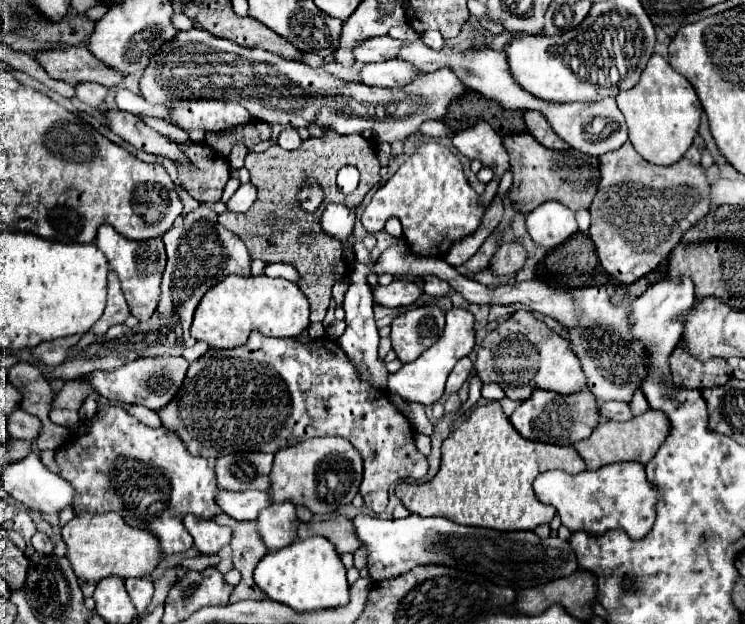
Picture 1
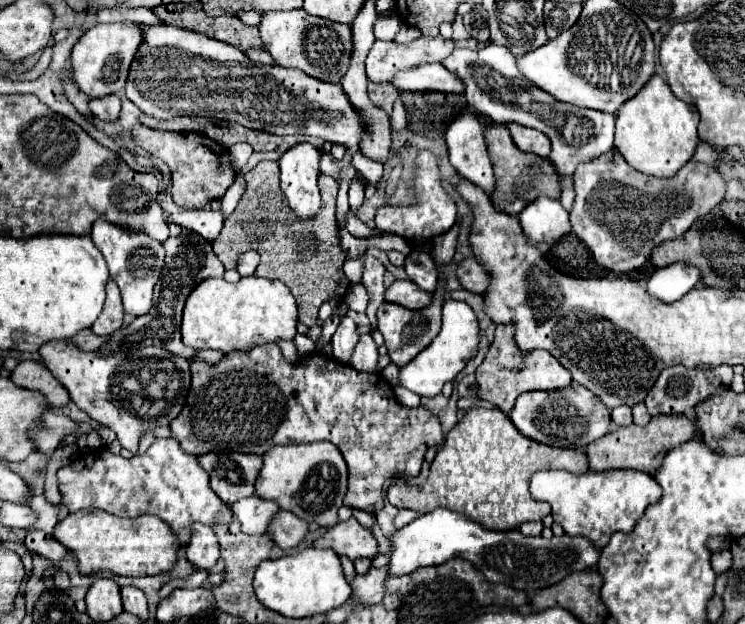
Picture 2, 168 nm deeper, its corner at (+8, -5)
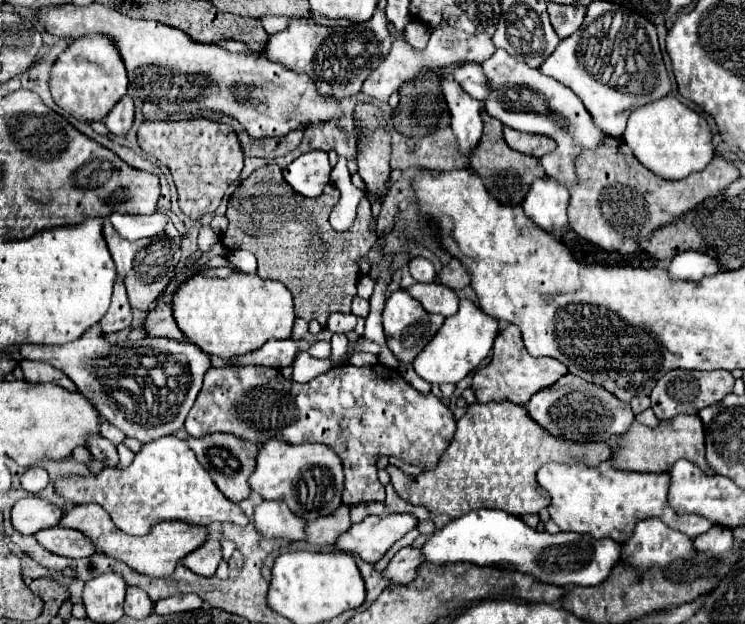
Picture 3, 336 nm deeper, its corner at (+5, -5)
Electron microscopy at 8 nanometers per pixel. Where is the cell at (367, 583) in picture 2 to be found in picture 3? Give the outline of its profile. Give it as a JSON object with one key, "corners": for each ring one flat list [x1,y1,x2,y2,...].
{"corners":[[405,547,391,559,391,563,381,573,389,585,407,585,411,579,415,579,417,567,419,567,419,549]]}

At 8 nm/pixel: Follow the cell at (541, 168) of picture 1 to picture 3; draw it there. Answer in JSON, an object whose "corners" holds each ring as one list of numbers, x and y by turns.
{"corners":[[483,111,483,123,485,123,485,131,483,137,475,149,475,153,471,155,471,167,477,171,477,175,483,179,487,191,501,203,507,205,521,205,531,183,535,179,545,179,543,167,539,163,539,159,531,157,531,155,523,155,515,149,511,149,505,139,503,139,503,123,489,117]]}

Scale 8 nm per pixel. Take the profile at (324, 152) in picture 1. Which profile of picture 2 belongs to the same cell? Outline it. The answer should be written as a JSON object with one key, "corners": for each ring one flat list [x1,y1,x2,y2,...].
{"corners":[[262,161,244,175,244,195,234,213,224,221,224,227,220,235,214,239,212,247,216,249,216,255,220,257,226,269,234,269,234,263,242,253,250,249,258,251,260,265,254,275,280,279,292,291,298,303,298,319,304,325,312,327,318,319,320,305,334,297,342,299,350,287,350,281,342,271,346,253,340,245,340,229,334,217,338,183,332,177,320,174,318,186,322,207,314,217,300,219,290,209,288,199,282,195,278,179,278,163,272,161]]}

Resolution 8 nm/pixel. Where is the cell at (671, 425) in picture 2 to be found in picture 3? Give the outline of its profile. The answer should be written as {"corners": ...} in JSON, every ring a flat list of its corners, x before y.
{"corners":[[677,415,673,419,659,421,657,427,645,427,639,421,633,421,631,427,621,435,619,445,611,449,611,465,623,471,649,471,649,473,667,473,671,465,685,457,695,465,715,473,705,461,705,433,699,415]]}

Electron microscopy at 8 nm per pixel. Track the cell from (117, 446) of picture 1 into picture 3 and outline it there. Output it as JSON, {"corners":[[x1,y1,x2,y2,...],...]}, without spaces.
{"corners":[[173,435,143,445,141,453,135,455,133,463,125,471,105,467,99,475,59,477,55,481,55,493,75,505,99,503,107,509,113,523,129,535,143,535,159,521,183,521,199,527,207,527,213,521,231,521,237,525,247,523,239,505,231,503,217,489,195,453,183,439]]}

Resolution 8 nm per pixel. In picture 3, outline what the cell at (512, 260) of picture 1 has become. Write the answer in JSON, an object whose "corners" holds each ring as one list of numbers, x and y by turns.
{"corners":[[451,259,451,263,445,265,443,271,437,275,437,283,447,285,449,289,463,289,471,285,471,273,459,259]]}

